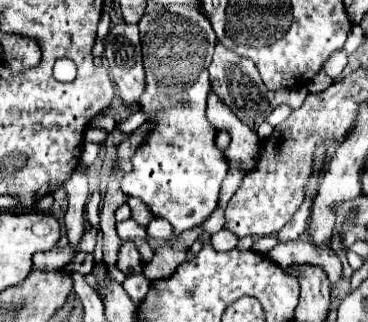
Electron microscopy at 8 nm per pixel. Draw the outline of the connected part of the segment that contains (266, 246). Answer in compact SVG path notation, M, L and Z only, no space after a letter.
M269 235L269 237L261 237L261 239L255 239L255 243L253 243L253 251L257 251L257 253L269 253L275 245L277 245L279 241L277 241L277 235Z

